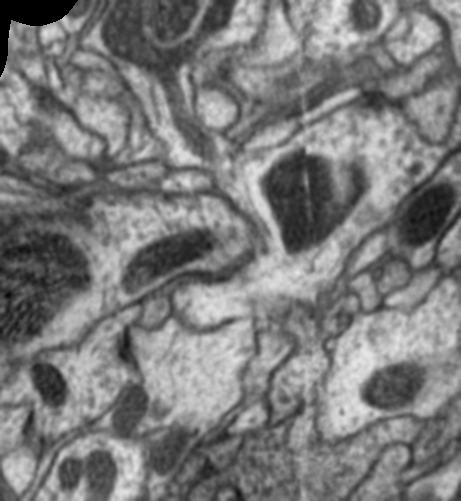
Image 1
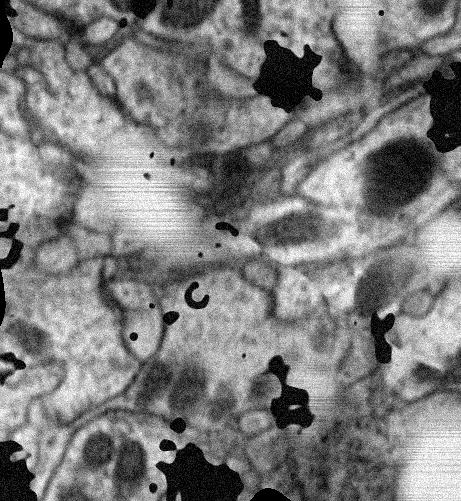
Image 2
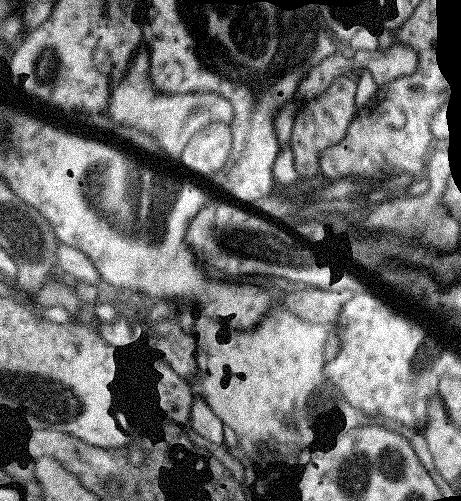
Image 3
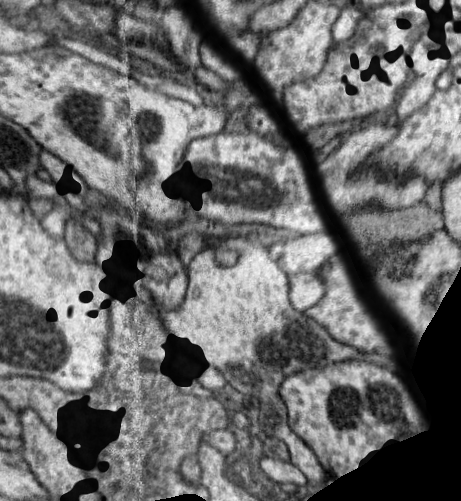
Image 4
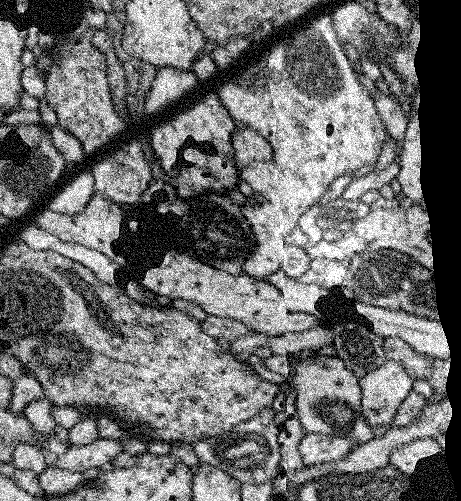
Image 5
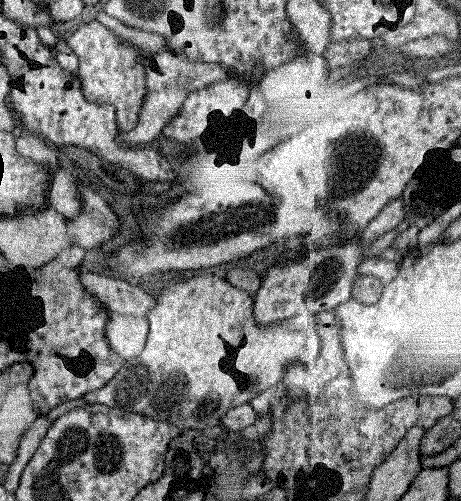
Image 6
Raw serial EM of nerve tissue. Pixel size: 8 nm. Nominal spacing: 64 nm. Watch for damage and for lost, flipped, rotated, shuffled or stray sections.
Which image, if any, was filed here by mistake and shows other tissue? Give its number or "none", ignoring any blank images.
5

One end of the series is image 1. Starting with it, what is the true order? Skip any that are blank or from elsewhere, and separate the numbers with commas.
1, 3, 4, 6, 2

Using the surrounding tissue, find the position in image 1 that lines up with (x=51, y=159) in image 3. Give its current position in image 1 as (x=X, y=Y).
(x=398, y=145)

